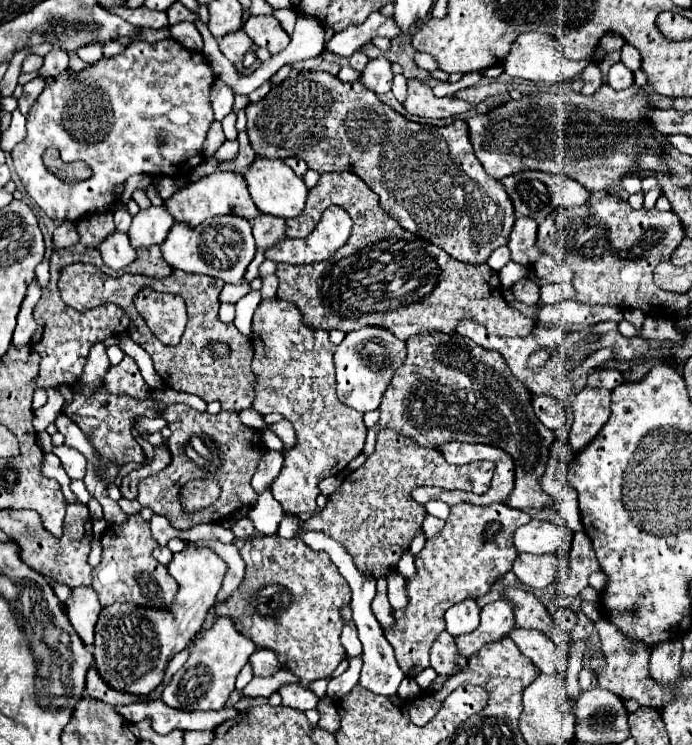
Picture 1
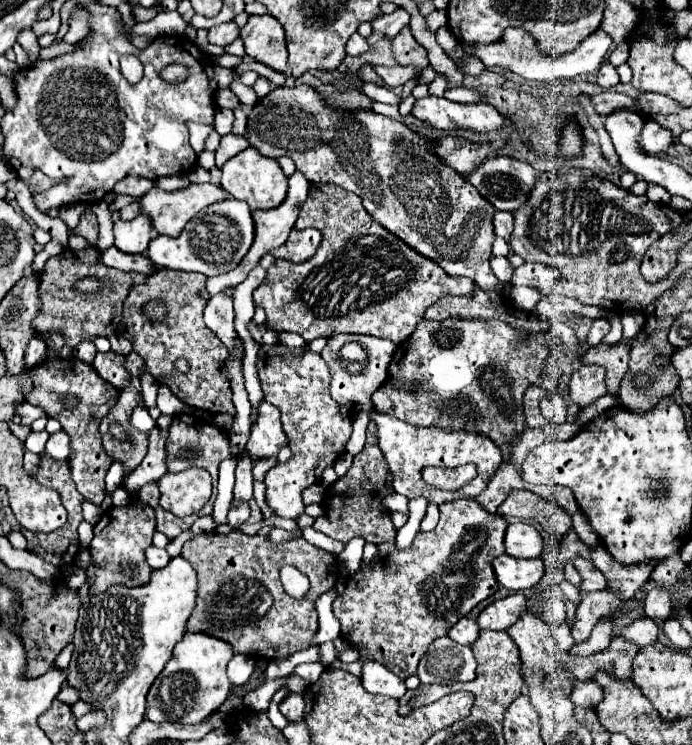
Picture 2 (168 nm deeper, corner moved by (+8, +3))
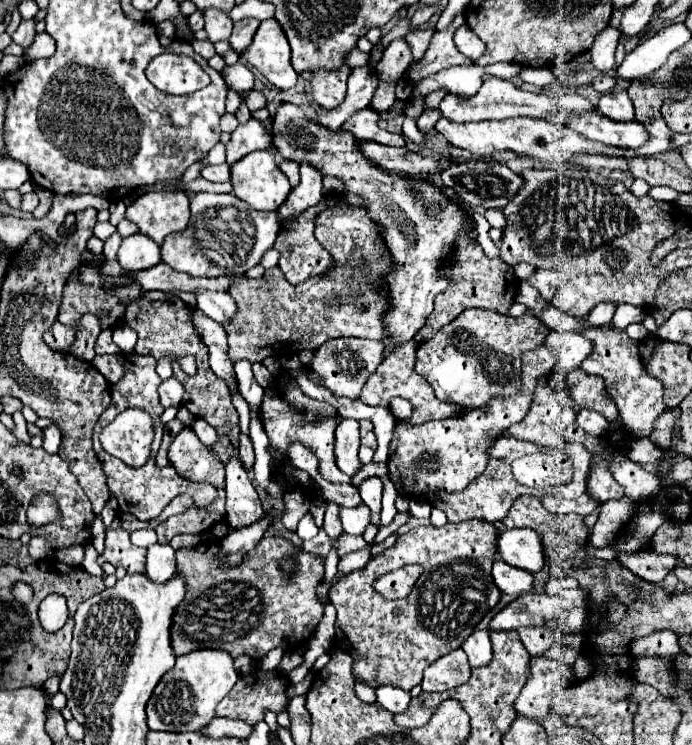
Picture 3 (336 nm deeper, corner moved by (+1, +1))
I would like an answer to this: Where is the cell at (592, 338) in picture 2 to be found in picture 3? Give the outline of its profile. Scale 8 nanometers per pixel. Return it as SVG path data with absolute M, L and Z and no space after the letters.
M550 332L546 336L546 344L558 356L556 370L564 370L564 372L576 370L592 348L592 342L588 342L578 332Z

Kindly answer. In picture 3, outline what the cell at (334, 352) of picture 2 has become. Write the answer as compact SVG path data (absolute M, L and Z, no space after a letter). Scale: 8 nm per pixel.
M334 338L334 340L328 340L326 344L322 344L314 352L314 358L310 360L308 368L322 380L322 386L332 390L336 396L358 398L366 380L374 374L378 364L384 360L384 354L386 354L386 346L380 340Z

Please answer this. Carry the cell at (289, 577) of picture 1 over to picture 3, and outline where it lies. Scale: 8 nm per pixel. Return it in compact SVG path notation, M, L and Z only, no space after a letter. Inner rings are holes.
M274 536L262 538L240 566L222 568L216 556L218 548L218 542L202 542L194 548L176 550L176 574L186 580L186 596L174 610L174 624L170 626L174 656L212 648L224 650L232 658L246 654L258 662L276 646L284 652L304 646L324 614L322 602L316 600L316 588L324 578L324 560L302 550L292 554L294 546ZM284 554L300 560L292 580L286 580L278 570L278 560Z

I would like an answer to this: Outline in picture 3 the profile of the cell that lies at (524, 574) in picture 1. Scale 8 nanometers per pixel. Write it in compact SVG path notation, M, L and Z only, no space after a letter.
M502 560L494 562L492 578L494 578L494 584L498 586L500 592L516 594L516 596L528 592L532 588L532 580L534 580L534 576L530 572L522 572L518 568L512 568Z

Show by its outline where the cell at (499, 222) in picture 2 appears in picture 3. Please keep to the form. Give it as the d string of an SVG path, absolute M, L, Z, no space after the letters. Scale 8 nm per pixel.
M486 210L484 218L490 222L490 226L494 228L504 228L506 226L506 218L502 214L502 210Z

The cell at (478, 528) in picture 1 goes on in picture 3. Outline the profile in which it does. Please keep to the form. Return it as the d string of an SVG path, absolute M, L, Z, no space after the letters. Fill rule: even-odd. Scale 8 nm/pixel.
M466 520L466 522L458 522L458 524L450 524L450 522L448 522L448 524L440 526L440 528L434 528L434 526L418 526L418 528L410 530L410 532L406 532L406 534L398 536L398 540L396 540L396 544L394 544L392 548L380 552L378 556L372 556L372 558L368 560L366 568L360 568L358 572L352 572L350 576L344 576L338 584L334 584L334 586L330 588L330 602L332 602L334 608L336 608L334 628L340 628L340 632L346 632L348 640L352 640L352 636L350 636L348 632L354 632L354 634L360 634L360 636L354 638L354 640L358 640L358 642L368 640L368 642L372 644L372 646L368 646L368 650L358 648L358 652L356 652L356 648L354 648L354 652L352 652L352 656L354 656L354 664L352 664L354 680L360 680L360 682L364 682L364 684L368 684L368 686L372 686L372 688L378 688L378 686L382 686L382 684L390 684L390 686L396 686L396 688L402 688L402 690L410 692L416 684L422 682L422 672L424 672L426 666L430 666L434 660L442 658L444 654L456 650L456 648L460 648L460 646L464 644L464 640L474 632L476 624L484 618L484 614L486 614L490 608L494 608L496 602L500 600L500 590L494 586L492 576L490 576L490 568L492 568L492 562L494 562L494 558L496 558L496 534L498 534L498 530L496 530L490 522L484 522L484 520ZM402 564L422 564L422 566L424 566L424 572L422 572L422 576L418 578L414 590L410 592L410 596L406 596L406 600L386 600L386 598L382 598L382 596L372 588L372 582L374 582L378 576L386 574L386 572L392 572L392 570L396 570L396 568L402 568ZM384 636L390 640L390 642L388 642L390 646L384 646L384 642L382 642Z

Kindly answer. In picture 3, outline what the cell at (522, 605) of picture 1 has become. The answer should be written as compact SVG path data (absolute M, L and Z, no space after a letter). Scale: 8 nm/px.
M532 658L532 674L522 688L514 708L518 716L542 722L550 714L554 694L560 694L574 680L574 670L564 662L550 658Z

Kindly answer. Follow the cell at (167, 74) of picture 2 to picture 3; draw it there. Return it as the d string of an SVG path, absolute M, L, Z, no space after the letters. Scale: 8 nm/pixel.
M170 52L150 60L146 76L158 90L168 94L190 94L210 84L208 74L192 58Z

